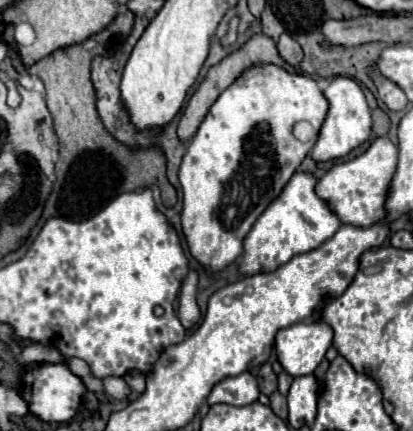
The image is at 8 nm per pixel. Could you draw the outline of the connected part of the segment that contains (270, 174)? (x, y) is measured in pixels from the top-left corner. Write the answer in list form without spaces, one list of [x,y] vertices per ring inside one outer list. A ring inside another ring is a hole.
[[[258,63],[246,69],[208,109],[204,121],[188,143],[178,171],[184,191],[182,231],[190,241],[190,253],[210,271],[228,267],[244,251],[244,239],[254,221],[282,193],[294,171],[312,151],[318,131],[326,119],[328,101],[316,79],[290,73],[272,63]],[[308,121],[308,137],[296,137],[296,123]]]

